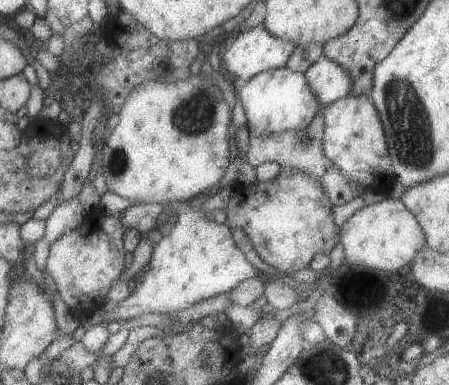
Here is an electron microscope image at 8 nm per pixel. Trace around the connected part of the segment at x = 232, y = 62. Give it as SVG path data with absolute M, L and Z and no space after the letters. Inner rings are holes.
M257 25L231 37L221 53L221 64L235 81L244 83L260 72L285 67L295 44L273 36L263 25Z

